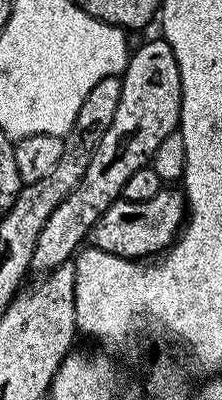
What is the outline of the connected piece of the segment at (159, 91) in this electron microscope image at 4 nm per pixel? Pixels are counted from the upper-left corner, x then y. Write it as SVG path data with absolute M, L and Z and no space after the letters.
M164 39L157 40L144 42L131 55L126 73L121 74L120 104L116 107L112 127L104 131L104 139L100 139L100 147L96 147L92 163L88 163L88 171L84 171L84 179L80 179L68 199L48 215L48 223L44 223L36 239L36 251L32 251L30 264L35 274L45 275L67 264L83 248L96 219L121 198L128 179L149 166L162 140L179 128L182 119L180 67L170 44Z

